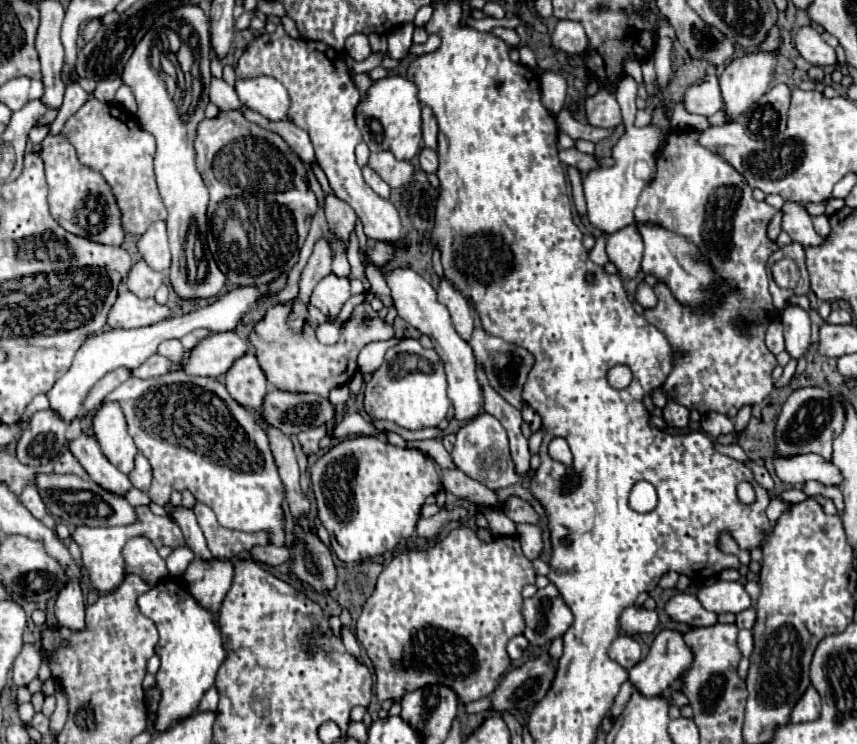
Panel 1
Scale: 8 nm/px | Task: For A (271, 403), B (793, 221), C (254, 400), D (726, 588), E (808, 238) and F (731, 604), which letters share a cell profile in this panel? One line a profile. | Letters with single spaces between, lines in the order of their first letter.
A
B E
C
D F

